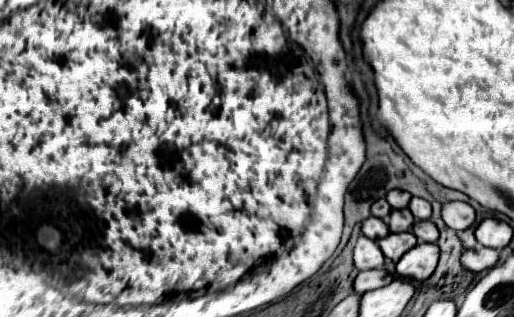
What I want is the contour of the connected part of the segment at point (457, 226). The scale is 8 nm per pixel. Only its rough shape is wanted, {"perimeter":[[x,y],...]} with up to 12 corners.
{"perimeter":[[463,201],[445,203],[443,221],[455,231],[471,227],[475,209]]}

